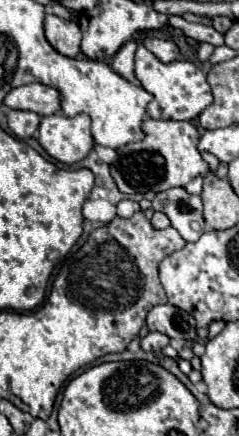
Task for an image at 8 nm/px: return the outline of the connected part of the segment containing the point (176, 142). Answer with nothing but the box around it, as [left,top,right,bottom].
[111,118,209,194]

